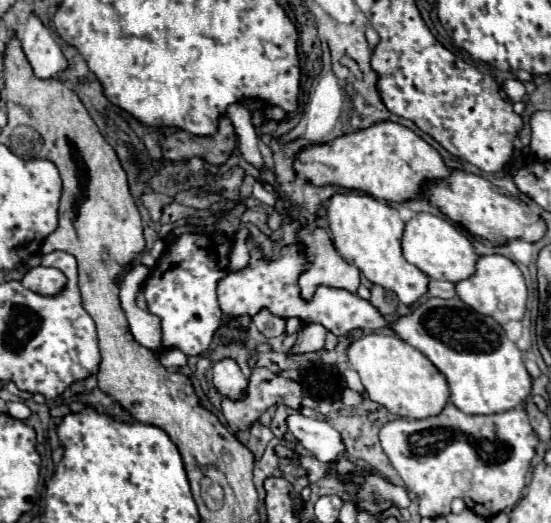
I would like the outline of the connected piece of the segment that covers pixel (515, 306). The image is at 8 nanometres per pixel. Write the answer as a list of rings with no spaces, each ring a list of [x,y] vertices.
[[[480,256],[476,262],[476,272],[466,278],[456,282],[456,294],[460,300],[464,300],[470,308],[474,308],[480,314],[492,316],[498,324],[504,324],[508,320],[522,320],[524,310],[526,310],[526,282],[518,266],[506,258],[506,256]]]

